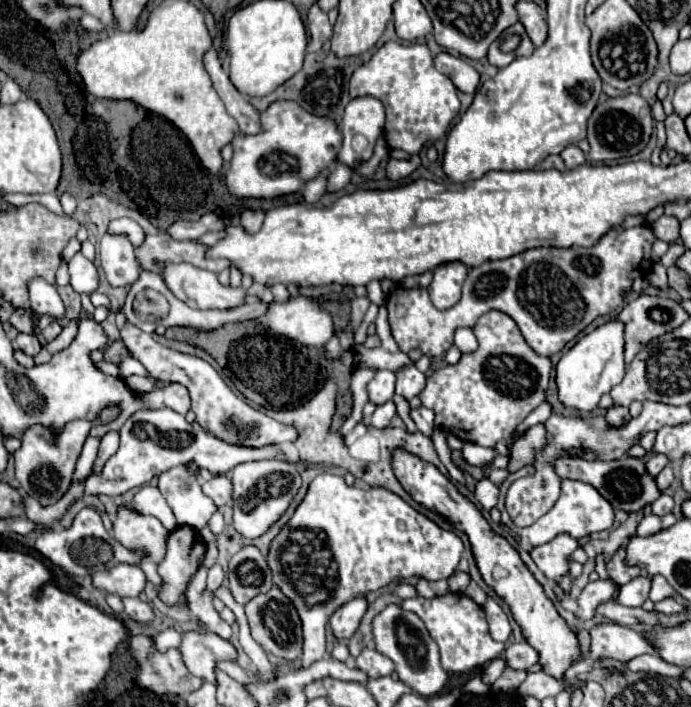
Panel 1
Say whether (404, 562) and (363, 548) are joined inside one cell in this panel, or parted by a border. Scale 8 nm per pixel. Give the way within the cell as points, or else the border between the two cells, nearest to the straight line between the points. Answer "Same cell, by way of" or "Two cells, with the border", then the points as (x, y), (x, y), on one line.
Same cell, by way of (411, 556), (383, 557)

